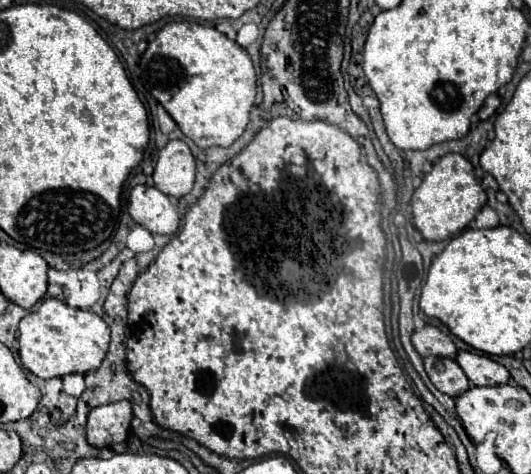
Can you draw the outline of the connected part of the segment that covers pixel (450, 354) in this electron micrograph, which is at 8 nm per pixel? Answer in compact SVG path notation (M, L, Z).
M426 325L422 329L418 329L414 335L412 335L412 345L414 349L422 355L422 357L448 357L448 359L456 359L458 355L458 349L456 345L452 343L452 339L442 333L440 329L432 327L432 325Z

